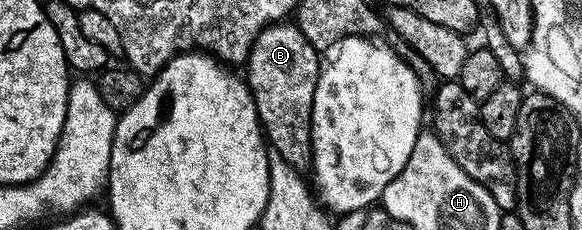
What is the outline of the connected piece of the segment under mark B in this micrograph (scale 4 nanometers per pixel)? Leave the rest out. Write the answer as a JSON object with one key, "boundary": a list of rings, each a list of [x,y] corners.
{"boundary":[[[276,21],[255,39],[251,52],[247,55],[245,78],[251,88],[259,122],[262,123],[265,138],[270,148],[280,153],[281,157],[302,173],[311,171],[311,118],[313,117],[313,93],[317,89],[317,81],[321,70],[321,55],[305,37],[299,26],[291,21]]]}

